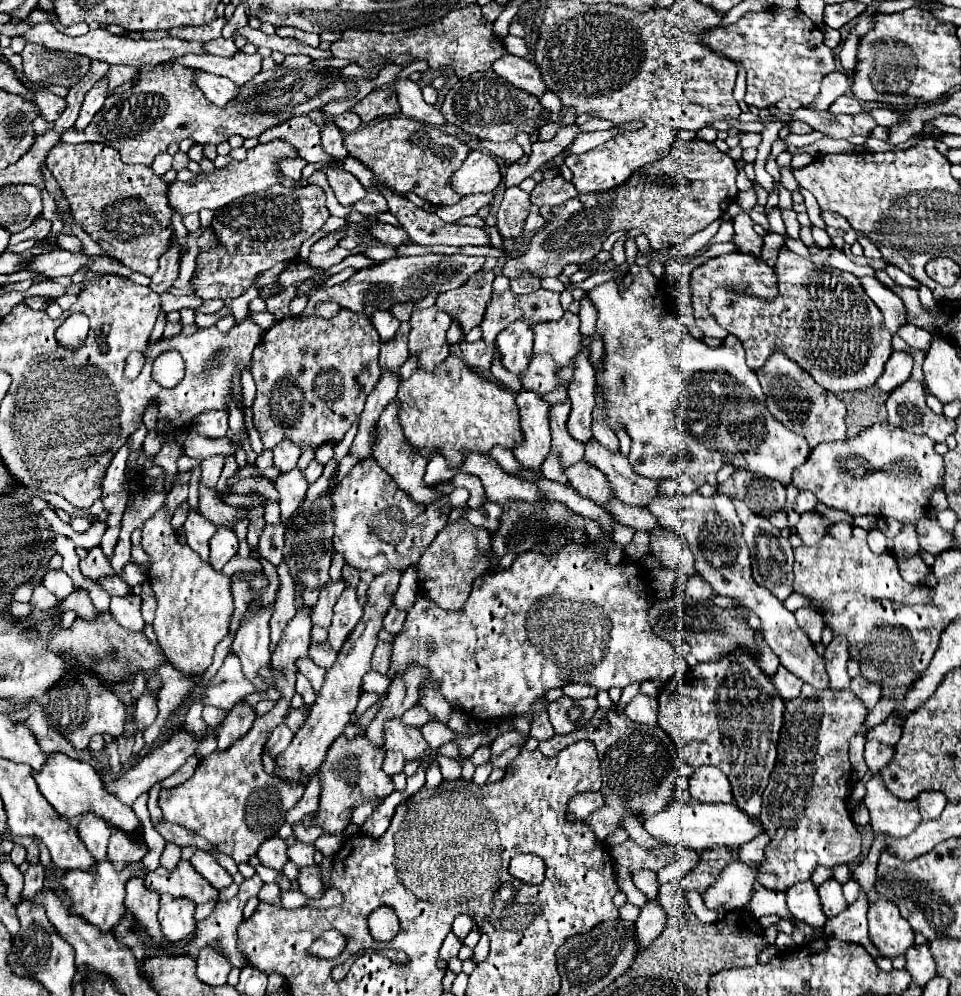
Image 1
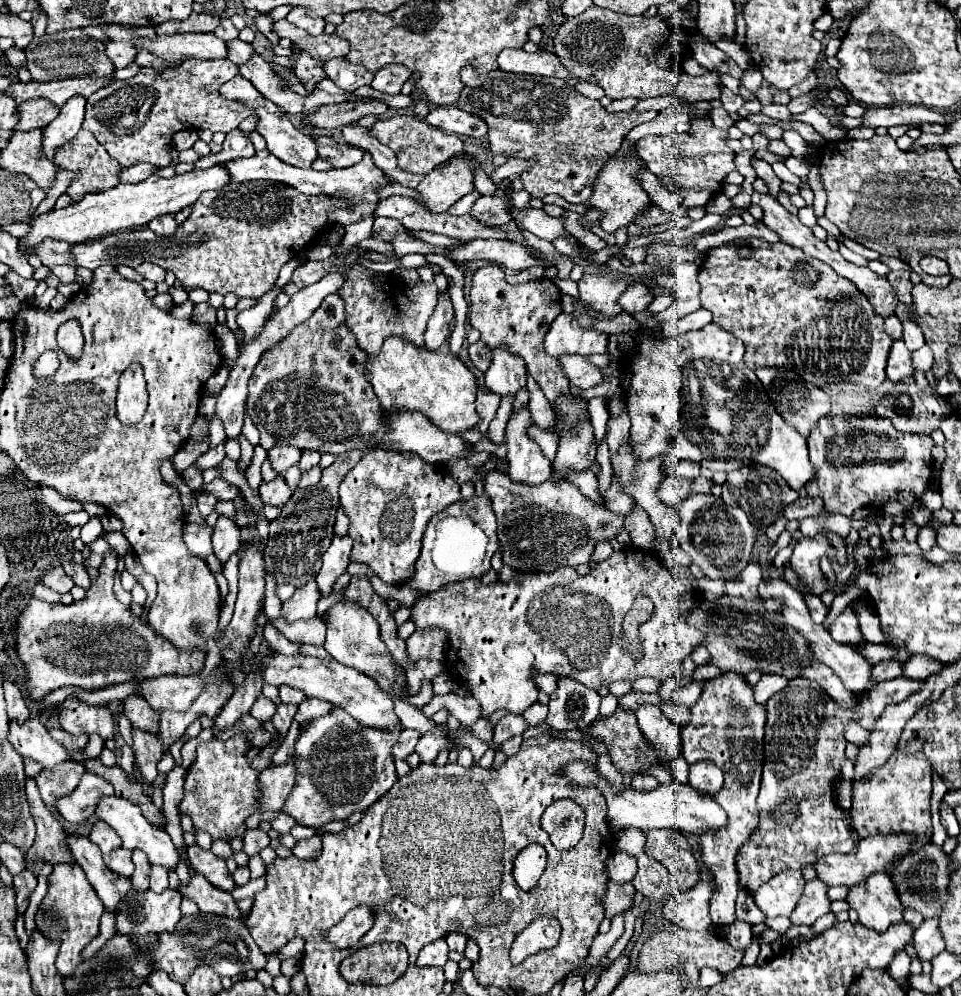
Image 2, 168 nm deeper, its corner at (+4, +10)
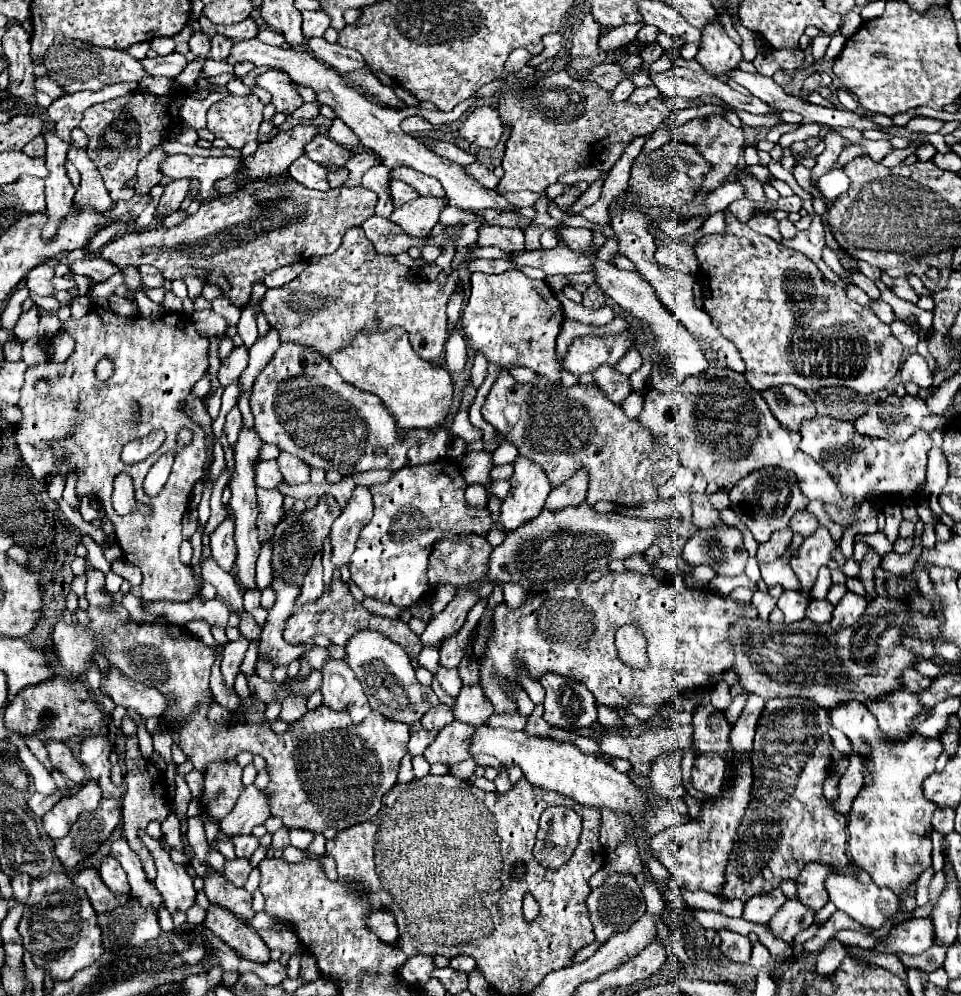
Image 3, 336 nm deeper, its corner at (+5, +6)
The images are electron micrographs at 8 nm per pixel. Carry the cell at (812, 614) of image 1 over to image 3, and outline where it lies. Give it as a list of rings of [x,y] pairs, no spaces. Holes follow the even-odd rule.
[[[810,600],[808,608],[806,608],[806,618],[810,618],[812,622],[818,622],[818,624],[824,624],[824,622],[830,622],[832,610],[834,610],[834,606],[828,600]]]

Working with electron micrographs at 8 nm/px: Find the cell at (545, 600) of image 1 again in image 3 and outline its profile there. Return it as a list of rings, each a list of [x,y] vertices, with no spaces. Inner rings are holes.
[[[608,572],[602,578],[588,582],[568,582],[552,592],[530,594],[528,600],[518,608],[512,610],[504,602],[494,608],[492,618],[492,634],[488,638],[486,654],[480,664],[480,684],[484,694],[494,704],[494,712],[512,714],[516,712],[516,704],[508,694],[502,690],[500,680],[514,680],[516,682],[516,658],[526,662],[526,670],[532,678],[540,678],[546,672],[562,674],[574,678],[588,686],[588,690],[596,696],[598,704],[608,704],[612,708],[626,708],[630,704],[642,706],[662,706],[676,694],[682,696],[686,690],[710,690],[718,682],[722,682],[724,672],[732,668],[734,648],[728,638],[728,628],[744,618],[756,618],[758,610],[752,602],[740,604],[730,596],[720,596],[714,592],[704,590],[688,590],[678,582],[662,582],[654,576],[642,576],[638,572]],[[624,624],[636,624],[638,630],[646,638],[646,652],[648,652],[648,668],[632,668],[618,658],[618,650],[614,644],[614,632]]]

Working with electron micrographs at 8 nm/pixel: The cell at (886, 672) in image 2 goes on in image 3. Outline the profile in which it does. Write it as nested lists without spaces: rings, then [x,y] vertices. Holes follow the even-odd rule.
[[[910,668],[910,670],[904,670],[904,676],[902,676],[902,686],[906,688],[906,690],[912,690],[912,692],[920,692],[920,690],[924,690],[924,688],[928,688],[930,686],[930,678],[928,676],[924,676],[924,674],[920,674],[918,670],[914,670],[914,668]]]

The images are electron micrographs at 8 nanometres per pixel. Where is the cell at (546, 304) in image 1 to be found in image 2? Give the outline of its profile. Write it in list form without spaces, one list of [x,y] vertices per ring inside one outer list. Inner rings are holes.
[[[487,266],[479,268],[473,274],[473,288],[471,288],[471,310],[469,310],[469,324],[481,332],[481,340],[493,350],[499,344],[505,344],[525,360],[527,372],[535,378],[541,386],[545,398],[553,408],[557,408],[559,398],[573,398],[569,390],[569,380],[561,376],[561,368],[557,360],[545,354],[543,350],[543,336],[549,324],[561,312],[561,292],[555,284],[545,284],[549,280],[525,282],[525,284],[507,284],[505,274],[501,268]]]

